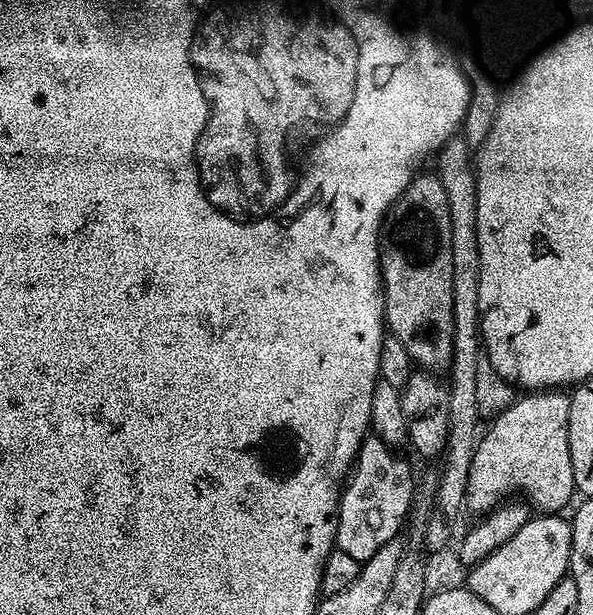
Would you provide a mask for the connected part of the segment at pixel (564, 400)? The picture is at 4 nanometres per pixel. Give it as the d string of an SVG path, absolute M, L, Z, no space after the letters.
M559 388L527 392L519 397L505 412L490 419L491 427L482 431L475 445L465 503L475 516L489 513L512 496L522 496L539 512L563 512L572 505L571 497L576 497L573 456L569 456L570 397Z

